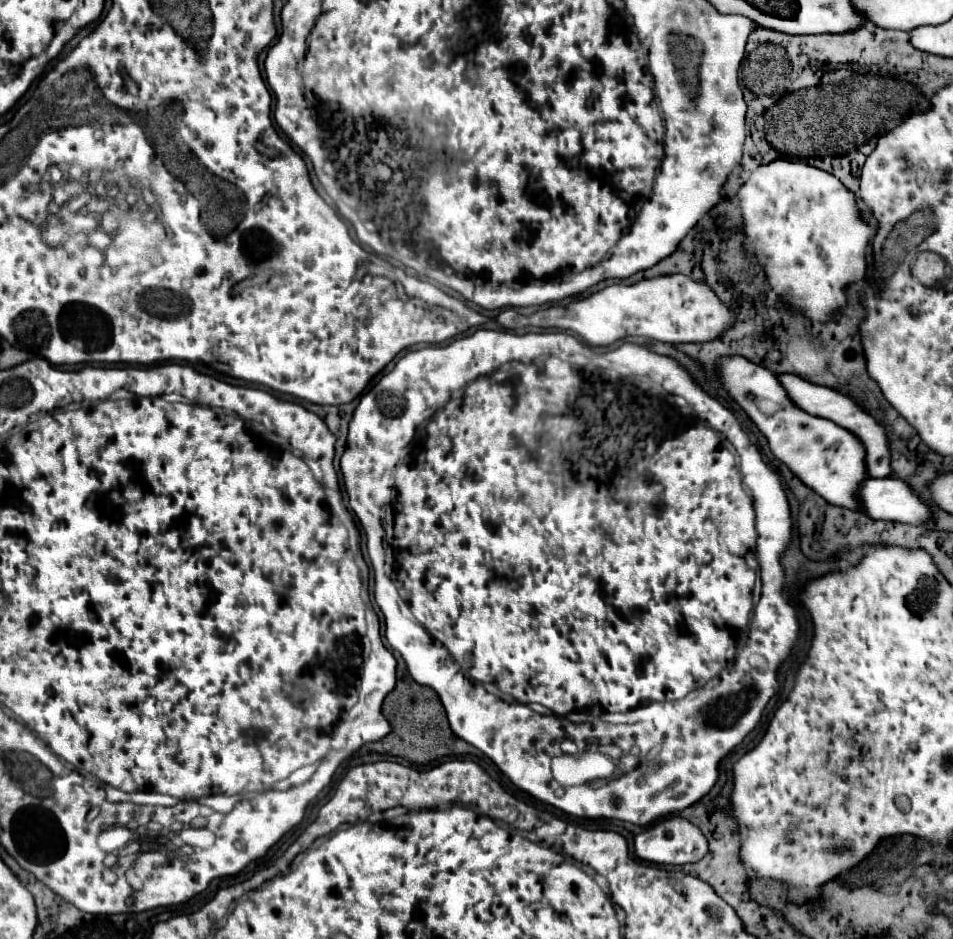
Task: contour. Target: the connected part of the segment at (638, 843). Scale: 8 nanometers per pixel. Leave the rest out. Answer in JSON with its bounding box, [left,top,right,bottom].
[633,816,709,866]

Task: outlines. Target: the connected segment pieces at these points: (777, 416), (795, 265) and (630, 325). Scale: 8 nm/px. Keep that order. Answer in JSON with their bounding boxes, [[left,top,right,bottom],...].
[[719,356,869,510],[739,160,869,324],[495,274,735,346]]

